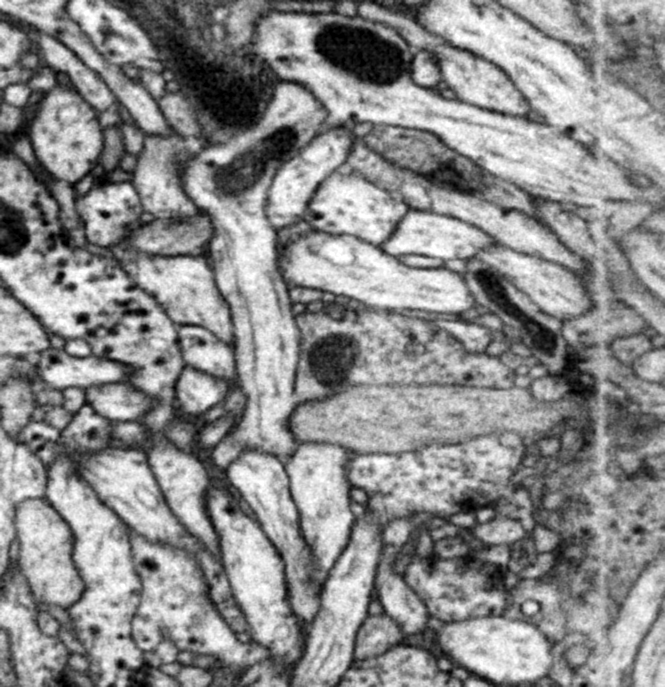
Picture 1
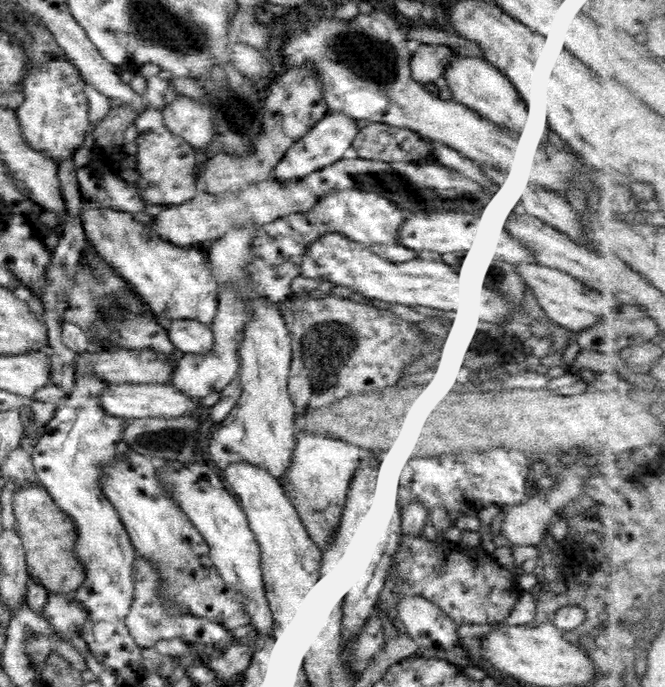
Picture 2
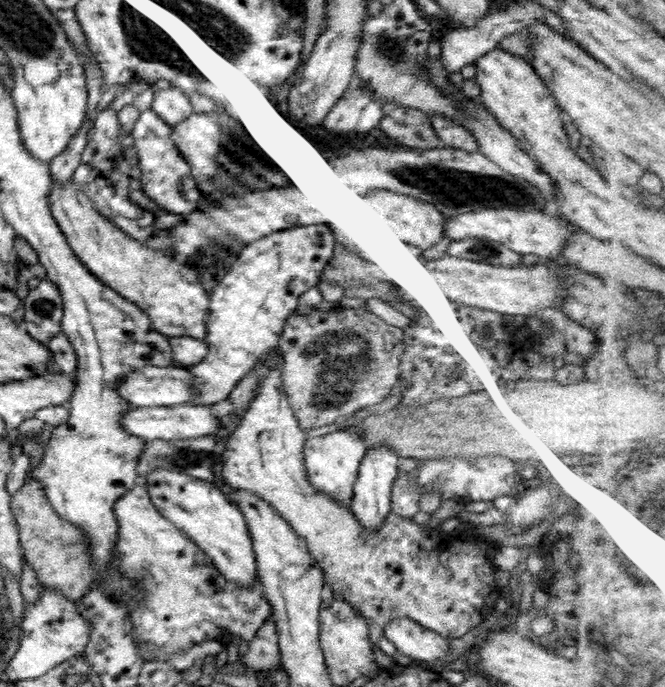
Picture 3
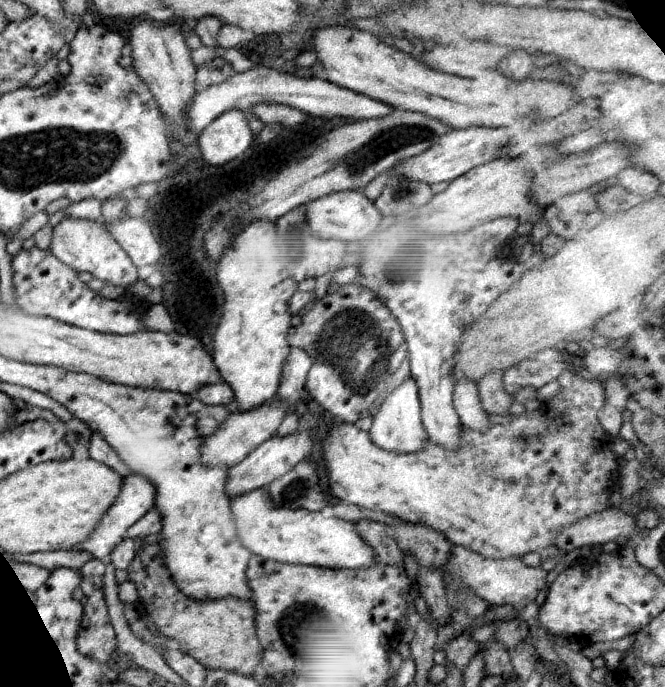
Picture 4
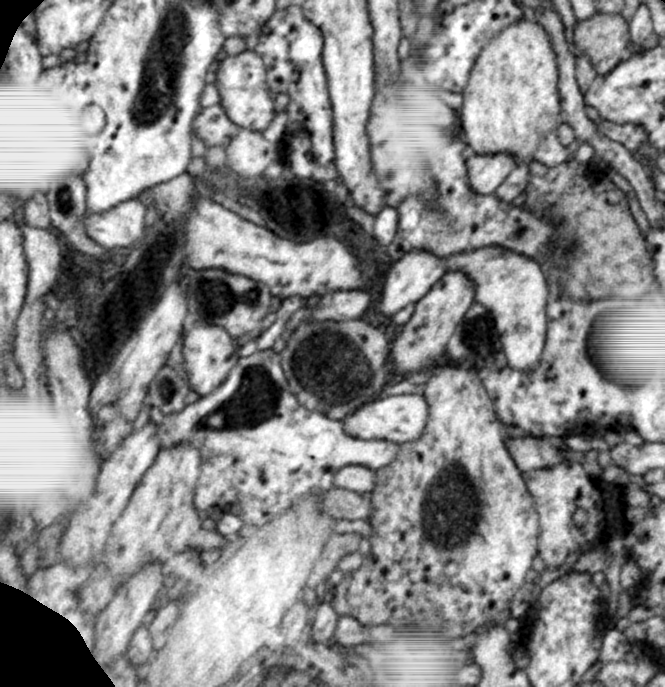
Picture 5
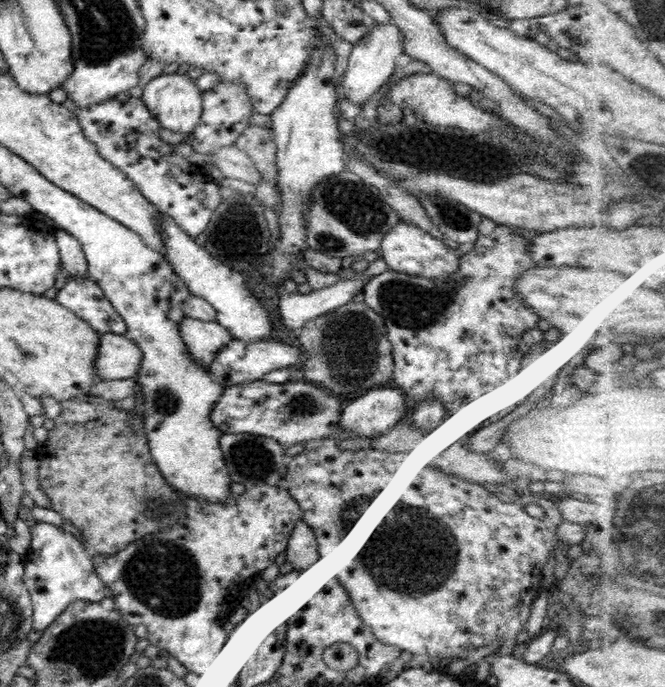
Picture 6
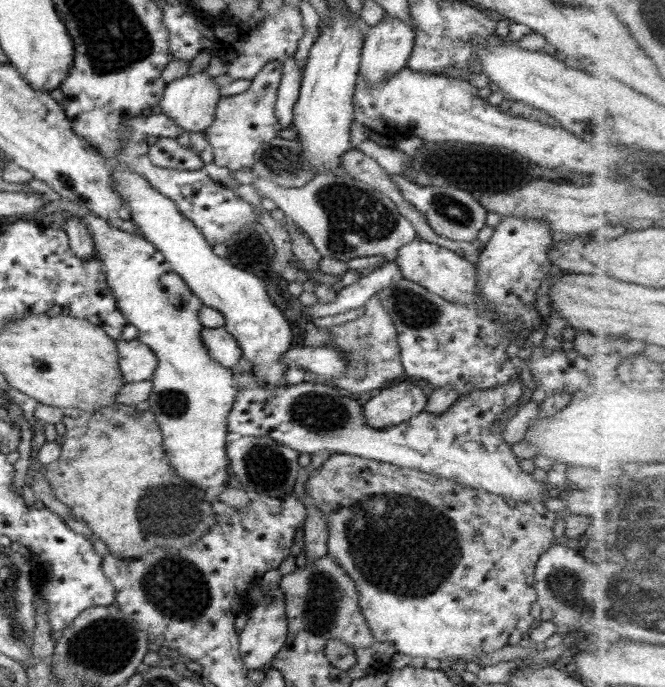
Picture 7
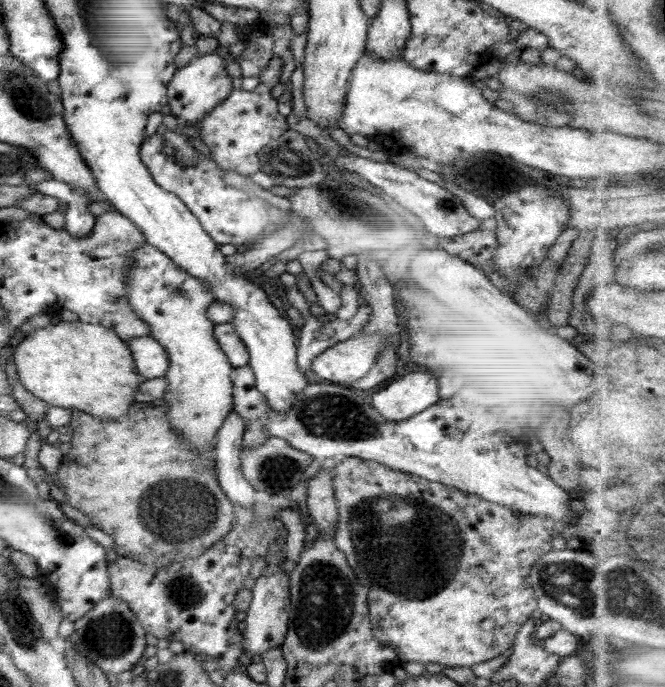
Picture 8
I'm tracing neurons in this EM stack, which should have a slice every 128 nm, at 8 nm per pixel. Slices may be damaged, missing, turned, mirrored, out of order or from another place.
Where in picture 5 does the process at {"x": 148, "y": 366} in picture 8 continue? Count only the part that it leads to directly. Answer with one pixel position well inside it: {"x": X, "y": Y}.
{"x": 486, "y": 174}

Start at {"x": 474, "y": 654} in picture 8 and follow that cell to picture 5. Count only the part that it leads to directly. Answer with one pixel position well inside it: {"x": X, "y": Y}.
{"x": 455, "y": 533}

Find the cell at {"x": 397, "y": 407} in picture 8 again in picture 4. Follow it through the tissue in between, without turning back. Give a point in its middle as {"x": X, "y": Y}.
{"x": 397, "y": 426}

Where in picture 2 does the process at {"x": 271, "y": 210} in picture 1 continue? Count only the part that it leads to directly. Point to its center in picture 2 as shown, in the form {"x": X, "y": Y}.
{"x": 325, "y": 144}

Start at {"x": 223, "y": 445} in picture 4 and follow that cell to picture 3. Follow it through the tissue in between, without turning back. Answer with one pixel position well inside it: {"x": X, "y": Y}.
{"x": 152, "y": 386}

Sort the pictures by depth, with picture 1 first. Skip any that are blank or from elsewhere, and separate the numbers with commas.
1, 2, 3, 4, 5, 6, 7, 8

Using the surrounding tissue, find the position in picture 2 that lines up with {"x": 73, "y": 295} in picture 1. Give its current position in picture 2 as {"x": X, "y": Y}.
{"x": 62, "y": 290}

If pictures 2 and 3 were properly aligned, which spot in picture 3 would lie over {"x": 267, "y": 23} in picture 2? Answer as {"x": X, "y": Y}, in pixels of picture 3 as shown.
{"x": 281, "y": 13}

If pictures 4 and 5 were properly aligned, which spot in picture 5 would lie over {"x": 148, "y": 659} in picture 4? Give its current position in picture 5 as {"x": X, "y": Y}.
{"x": 660, "y": 183}

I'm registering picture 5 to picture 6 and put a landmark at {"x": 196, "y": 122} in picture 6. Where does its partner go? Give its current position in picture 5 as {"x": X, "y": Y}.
{"x": 235, "y": 120}

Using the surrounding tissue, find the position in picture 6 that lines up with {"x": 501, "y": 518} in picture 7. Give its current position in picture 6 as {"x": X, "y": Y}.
{"x": 508, "y": 525}

